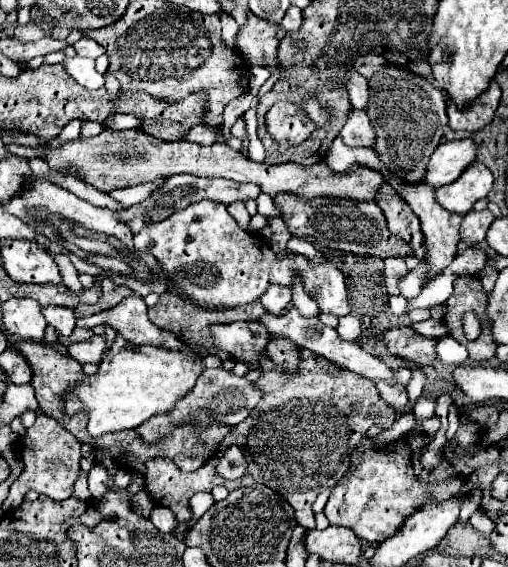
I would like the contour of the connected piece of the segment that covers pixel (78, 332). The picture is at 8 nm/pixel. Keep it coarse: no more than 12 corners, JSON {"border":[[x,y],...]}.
{"border":[[90,329],[72,331],[70,337],[62,339],[62,345],[88,341],[94,333]]}

